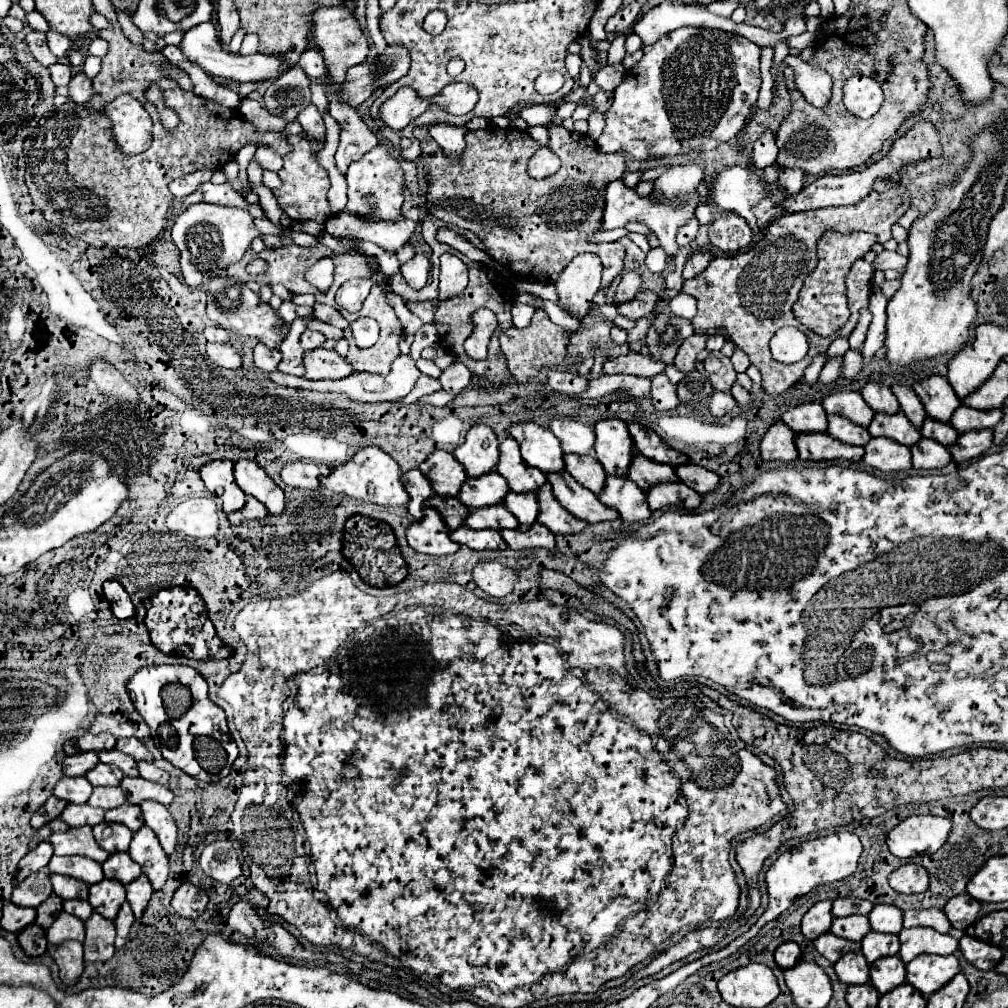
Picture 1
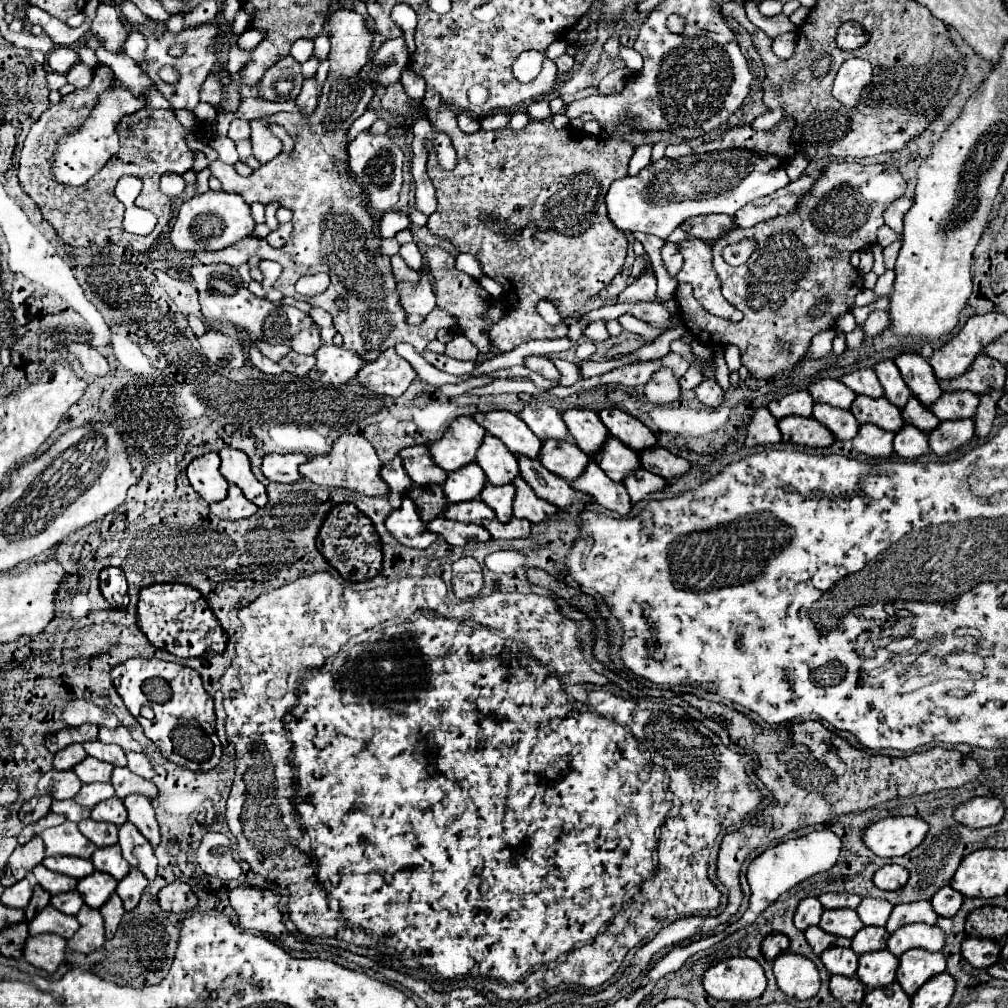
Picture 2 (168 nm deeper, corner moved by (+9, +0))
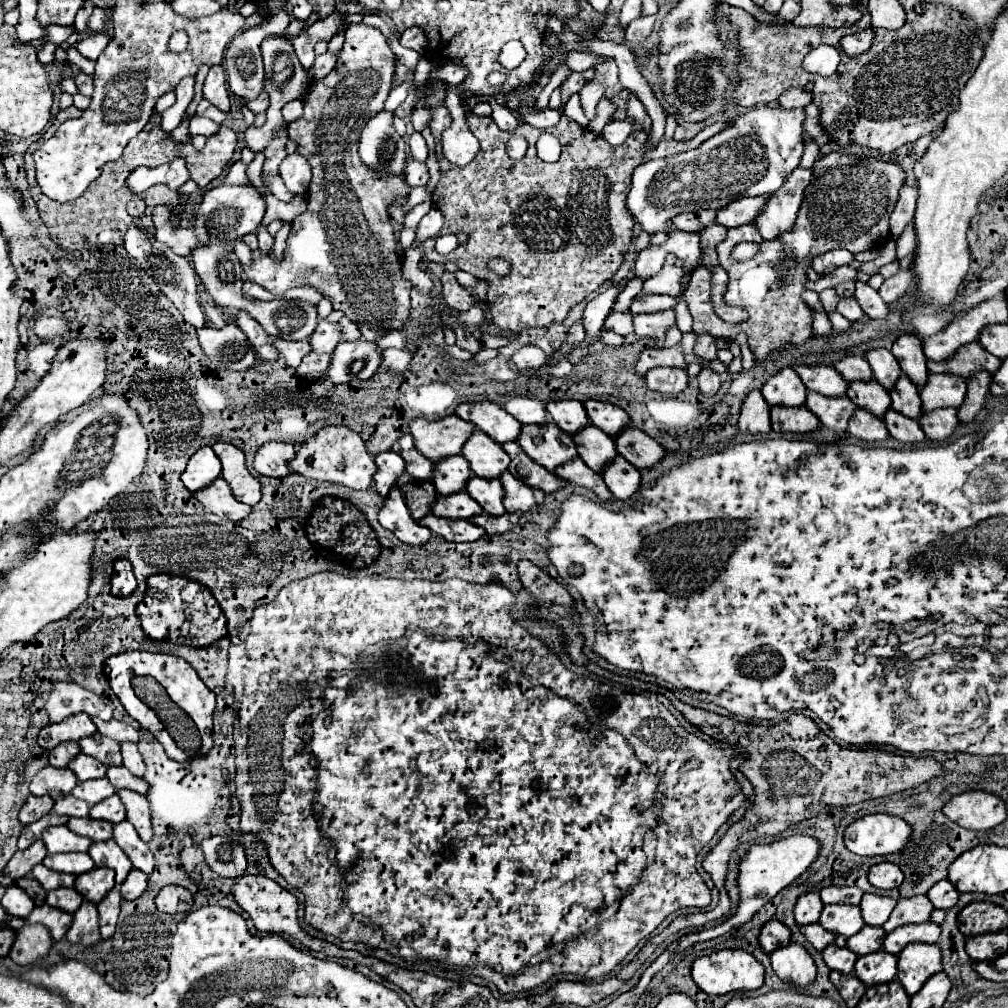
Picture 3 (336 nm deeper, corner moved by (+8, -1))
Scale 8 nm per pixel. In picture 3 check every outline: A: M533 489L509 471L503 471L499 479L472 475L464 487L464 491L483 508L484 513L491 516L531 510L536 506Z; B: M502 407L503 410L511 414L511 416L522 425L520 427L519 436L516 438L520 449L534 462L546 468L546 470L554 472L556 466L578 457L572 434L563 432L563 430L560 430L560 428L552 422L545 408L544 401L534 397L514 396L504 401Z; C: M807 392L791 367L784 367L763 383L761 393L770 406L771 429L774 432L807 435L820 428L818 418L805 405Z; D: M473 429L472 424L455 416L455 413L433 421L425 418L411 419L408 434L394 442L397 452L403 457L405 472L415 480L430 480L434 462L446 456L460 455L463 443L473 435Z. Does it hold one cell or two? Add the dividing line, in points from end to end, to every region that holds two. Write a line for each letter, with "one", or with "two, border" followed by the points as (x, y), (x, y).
A: two, border (499, 479), (498, 481), (503, 492), (502, 506), (506, 511)
B: two, border (550, 420), (541, 424), (521, 424)
C: two, border (804, 405), (772, 405), (770, 407)
D: two, border (408, 434), (411, 436), (414, 447), (433, 463)

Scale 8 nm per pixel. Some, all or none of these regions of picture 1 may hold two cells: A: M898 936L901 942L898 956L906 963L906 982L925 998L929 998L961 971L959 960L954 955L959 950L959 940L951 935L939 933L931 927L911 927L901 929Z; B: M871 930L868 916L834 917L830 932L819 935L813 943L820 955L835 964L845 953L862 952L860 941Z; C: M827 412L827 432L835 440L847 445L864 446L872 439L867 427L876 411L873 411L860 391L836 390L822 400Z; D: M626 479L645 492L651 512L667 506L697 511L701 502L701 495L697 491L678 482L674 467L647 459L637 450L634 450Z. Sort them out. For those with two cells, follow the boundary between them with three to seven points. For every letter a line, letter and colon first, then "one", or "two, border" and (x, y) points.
A: two, border (953, 954), (918, 954), (906, 964)
B: two, border (829, 932), (836, 936), (859, 942)
C: two, border (828, 414), (835, 413), (845, 416), (856, 424), (866, 427)
D: two, border (677, 482), (673, 480), (659, 481), (644, 491)

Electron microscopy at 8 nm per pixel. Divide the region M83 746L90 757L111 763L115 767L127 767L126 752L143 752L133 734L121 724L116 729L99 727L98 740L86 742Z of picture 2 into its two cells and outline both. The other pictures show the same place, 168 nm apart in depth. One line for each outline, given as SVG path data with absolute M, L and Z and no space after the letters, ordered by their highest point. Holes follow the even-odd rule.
M121 724L116 729L99 727L98 740L102 743L118 745L125 752L143 752L143 748L135 741L133 734Z
M89 741L83 744L86 754L94 759L111 763L115 767L127 767L126 752L118 745Z

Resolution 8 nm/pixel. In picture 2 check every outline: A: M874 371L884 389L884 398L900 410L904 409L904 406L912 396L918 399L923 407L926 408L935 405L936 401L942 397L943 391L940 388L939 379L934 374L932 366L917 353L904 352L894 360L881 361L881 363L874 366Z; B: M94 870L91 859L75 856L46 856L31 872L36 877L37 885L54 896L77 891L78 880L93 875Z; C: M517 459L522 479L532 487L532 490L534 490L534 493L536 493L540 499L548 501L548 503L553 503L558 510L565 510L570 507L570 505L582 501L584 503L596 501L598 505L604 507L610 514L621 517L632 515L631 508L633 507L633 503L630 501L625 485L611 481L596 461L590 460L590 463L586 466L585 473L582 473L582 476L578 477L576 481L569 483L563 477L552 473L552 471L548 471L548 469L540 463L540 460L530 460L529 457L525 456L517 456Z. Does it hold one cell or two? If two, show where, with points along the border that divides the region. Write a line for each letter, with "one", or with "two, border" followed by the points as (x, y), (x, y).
A: two, border (893, 360), (901, 379), (913, 395)
B: two, border (41, 864), (61, 874), (73, 876), (77, 880)
C: two, border (569, 484), (577, 490), (588, 494), (594, 500)

